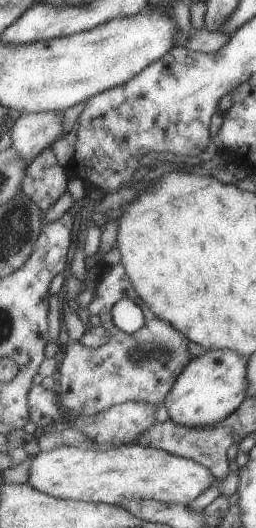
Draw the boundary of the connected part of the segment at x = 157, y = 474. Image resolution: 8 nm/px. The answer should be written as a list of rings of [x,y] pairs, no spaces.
[[[123,445],[106,451],[73,446],[44,450],[33,459],[30,483],[61,499],[124,506],[127,501],[135,500],[191,505],[216,481],[213,471],[201,462],[156,447]]]

